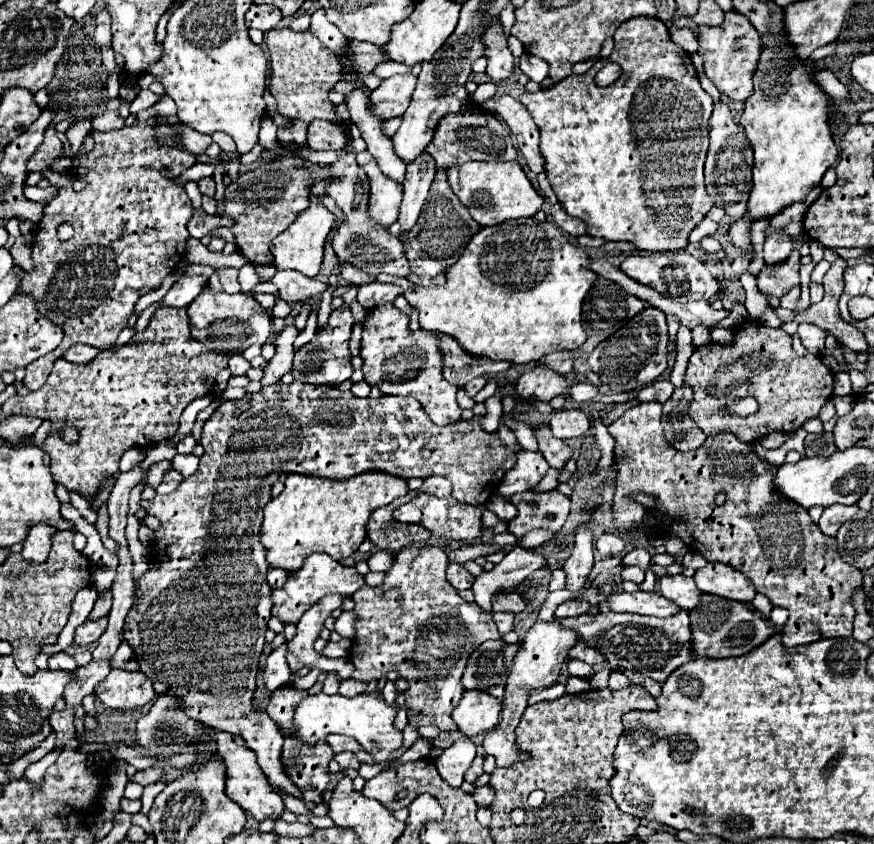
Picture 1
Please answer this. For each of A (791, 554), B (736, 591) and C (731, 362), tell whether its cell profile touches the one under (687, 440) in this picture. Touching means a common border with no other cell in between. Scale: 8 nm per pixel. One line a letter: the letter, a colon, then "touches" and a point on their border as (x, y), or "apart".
A: touches (672, 444)
B: apart
C: touches (688, 409)

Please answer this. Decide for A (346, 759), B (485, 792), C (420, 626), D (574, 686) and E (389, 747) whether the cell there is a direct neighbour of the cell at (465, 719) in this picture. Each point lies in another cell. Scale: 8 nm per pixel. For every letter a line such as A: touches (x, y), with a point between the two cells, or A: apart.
A: apart
B: apart
C: touches (453, 709)
D: apart
E: apart

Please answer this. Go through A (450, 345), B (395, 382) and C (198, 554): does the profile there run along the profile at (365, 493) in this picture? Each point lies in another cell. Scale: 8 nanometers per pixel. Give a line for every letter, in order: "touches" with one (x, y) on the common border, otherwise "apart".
A: apart
B: apart
C: touches (374, 470)

